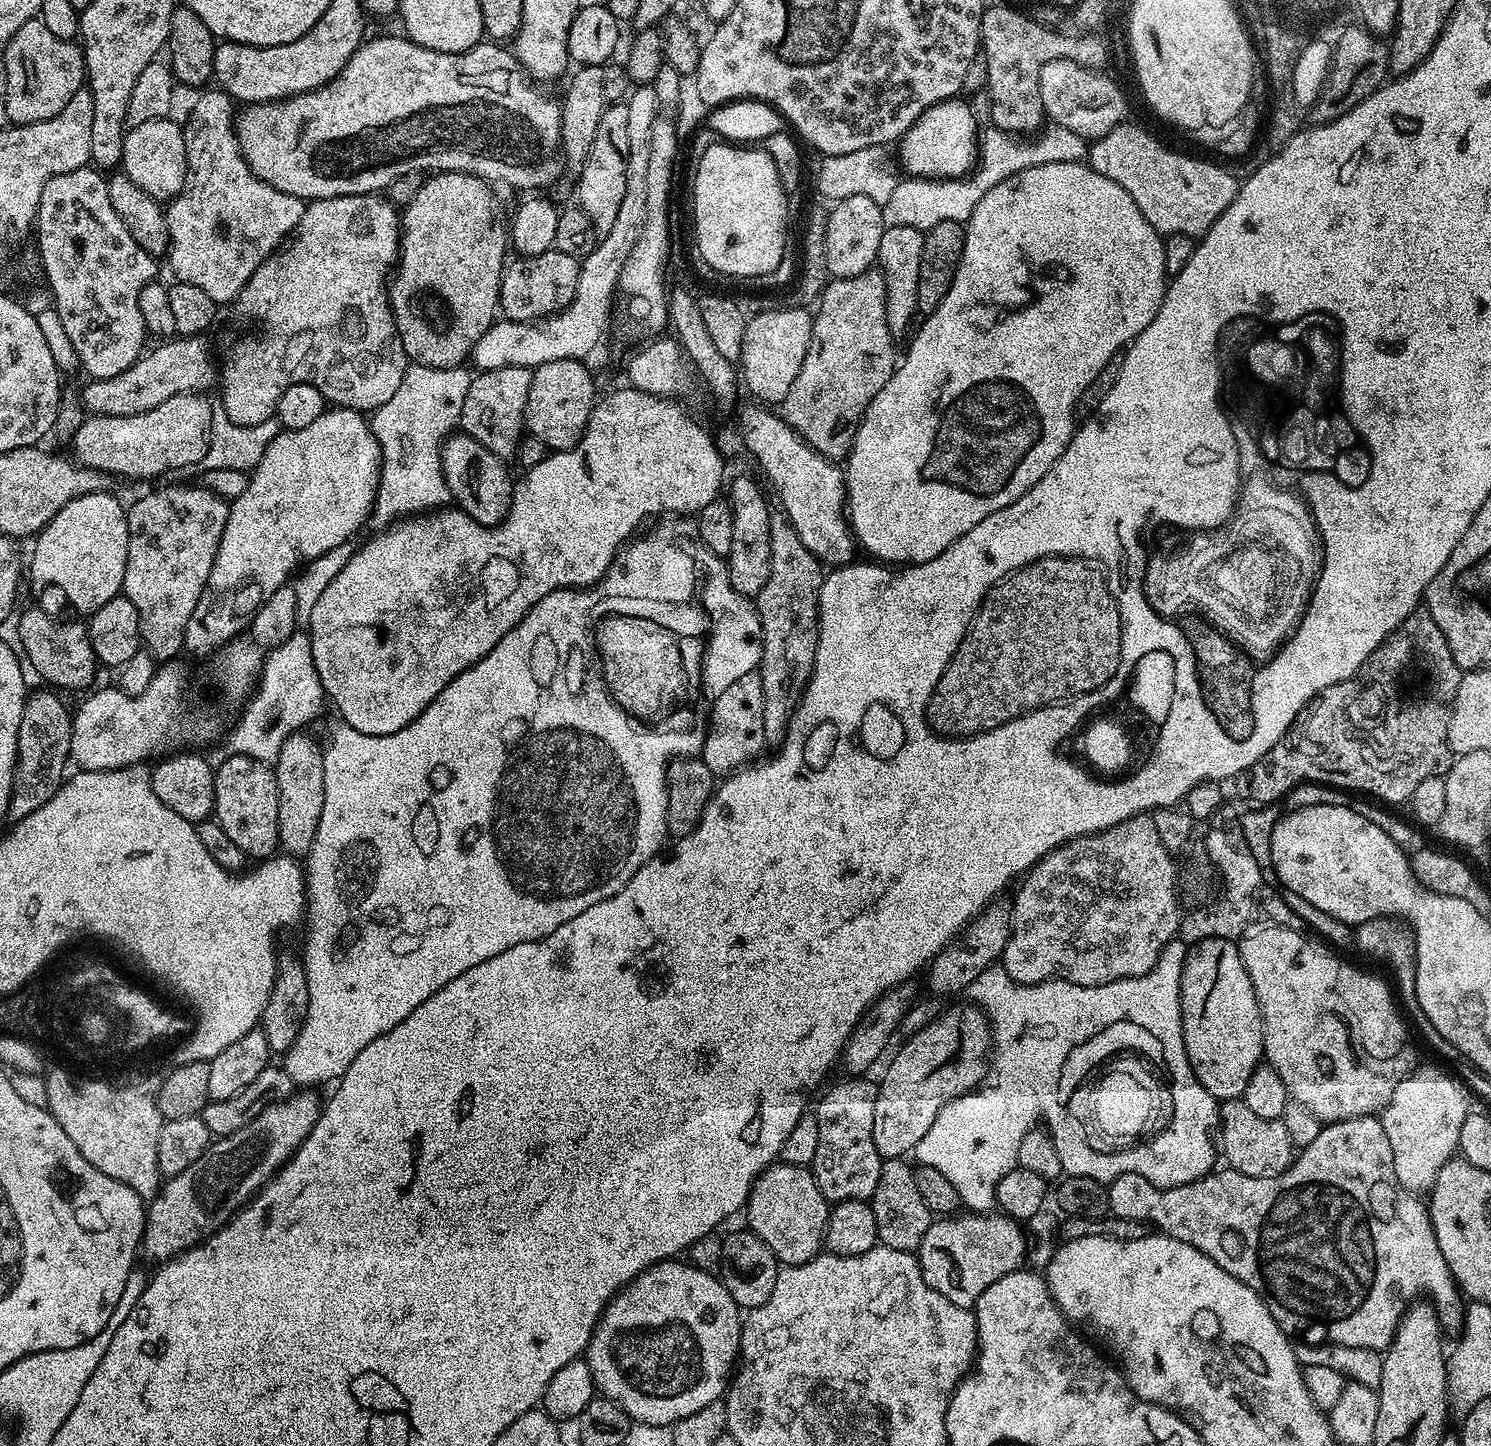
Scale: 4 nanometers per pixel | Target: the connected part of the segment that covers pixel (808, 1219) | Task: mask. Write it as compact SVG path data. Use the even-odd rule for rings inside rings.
M777 1162L769 1164L768 1168L754 1182L746 1205L747 1227L755 1236L762 1238L762 1242L766 1242L766 1246L770 1246L770 1250L776 1255L777 1261L781 1265L805 1264L821 1255L822 1249L825 1247L824 1231L828 1225L829 1211L830 1202L824 1197L824 1189L818 1186L818 1182L807 1167L799 1168L793 1164Z

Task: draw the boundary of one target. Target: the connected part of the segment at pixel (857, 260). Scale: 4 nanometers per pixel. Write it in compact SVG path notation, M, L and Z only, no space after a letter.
M856 194L831 205L826 226L826 266L829 277L854 278L869 271L877 263L878 242L882 242L884 223L883 207L868 196Z

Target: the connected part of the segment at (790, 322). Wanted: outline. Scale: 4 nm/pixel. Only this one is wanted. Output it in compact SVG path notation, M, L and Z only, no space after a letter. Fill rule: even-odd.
M778 306L769 312L747 317L740 343L738 372L742 377L743 387L745 389L748 387L760 399L757 401L768 406L776 406L784 400L786 390L790 390L791 383L798 376L798 370L802 368L802 358L806 358L806 346L810 346L812 341L812 318L813 313L807 307L795 306L788 306L788 308Z

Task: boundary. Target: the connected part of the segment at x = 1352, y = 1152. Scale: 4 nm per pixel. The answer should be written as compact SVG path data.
M1379 1115L1359 1116L1349 1120L1325 1123L1320 1129L1318 1138L1314 1138L1314 1142L1310 1142L1310 1146L1299 1149L1292 1165L1281 1176L1250 1178L1229 1167L1225 1167L1223 1171L1213 1170L1203 1176L1201 1180L1173 1188L1155 1188L1149 1180L1142 1178L1142 1174L1127 1172L1107 1185L1109 1213L1127 1220L1143 1220L1163 1235L1178 1238L1178 1242L1186 1242L1190 1246L1194 1246L1194 1250L1206 1254L1215 1264L1222 1266L1222 1270L1226 1270L1226 1274L1238 1278L1238 1282L1250 1286L1250 1290L1254 1290L1266 1302L1274 1322L1278 1322L1280 1329L1289 1338L1295 1338L1306 1344L1327 1342L1342 1346L1366 1347L1372 1351L1383 1353L1391 1348L1401 1318L1406 1315L1413 1301L1420 1297L1431 1301L1436 1309L1436 1315L1439 1316L1440 1323L1445 1329L1461 1327L1462 1320L1458 1315L1458 1308L1456 1312L1456 1303L1462 1300L1462 1293L1456 1279L1452 1276L1450 1266L1446 1264L1446 1258L1442 1258L1442 1250L1438 1248L1438 1238L1434 1238L1432 1217L1428 1215L1425 1201L1419 1196L1408 1193L1396 1183L1394 1155Z

